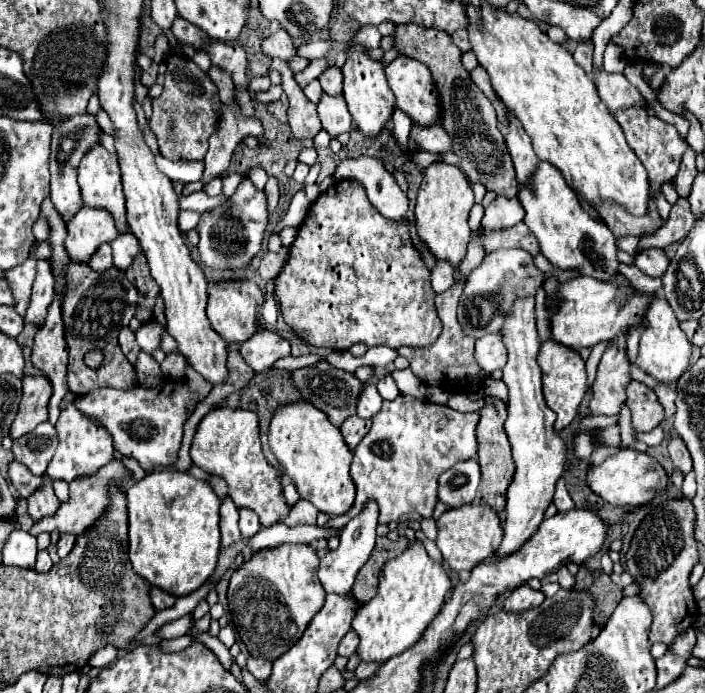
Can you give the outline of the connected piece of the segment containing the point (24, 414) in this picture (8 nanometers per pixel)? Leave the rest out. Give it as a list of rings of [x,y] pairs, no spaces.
[[[26,376],[24,394],[18,414],[10,426],[12,440],[32,432],[38,424],[48,420],[48,398],[52,396],[52,386],[44,376]]]

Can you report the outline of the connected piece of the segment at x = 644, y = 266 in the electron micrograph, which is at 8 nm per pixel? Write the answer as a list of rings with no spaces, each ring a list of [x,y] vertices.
[[[648,248],[648,250],[642,250],[638,256],[636,256],[636,266],[648,274],[648,276],[654,276],[654,278],[660,278],[666,268],[668,268],[670,260],[668,256],[664,254],[664,250],[660,248]]]

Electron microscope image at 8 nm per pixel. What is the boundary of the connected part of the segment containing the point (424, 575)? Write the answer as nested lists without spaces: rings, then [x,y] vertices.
[[[420,542],[412,544],[400,556],[388,560],[380,572],[378,594],[360,606],[352,620],[352,628],[360,636],[360,646],[356,650],[360,660],[386,662],[388,658],[416,644],[428,622],[432,622],[432,618],[440,612],[450,588],[452,584],[442,564],[432,562]]]

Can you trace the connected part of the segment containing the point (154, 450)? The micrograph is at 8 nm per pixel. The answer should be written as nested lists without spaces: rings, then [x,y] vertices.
[[[192,366],[186,368],[184,380],[168,382],[166,378],[146,388],[142,384],[132,386],[132,390],[114,390],[114,388],[100,388],[88,394],[76,396],[76,408],[100,422],[114,440],[114,450],[118,450],[126,458],[134,458],[146,472],[152,472],[160,466],[172,466],[178,460],[178,450],[182,442],[182,428],[190,414],[194,412],[196,404],[204,400],[212,390],[212,384],[204,380]]]

